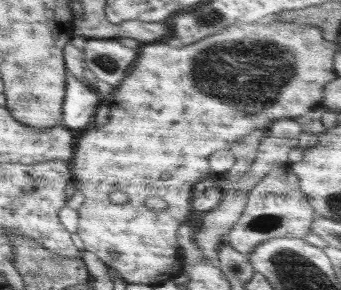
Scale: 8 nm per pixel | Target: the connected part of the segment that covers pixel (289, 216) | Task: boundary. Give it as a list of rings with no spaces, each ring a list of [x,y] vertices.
[[[289,165],[271,169],[263,179],[249,192],[249,201],[239,220],[227,233],[227,241],[243,255],[248,255],[269,239],[295,237],[301,239],[311,232],[311,222],[315,216],[310,200],[300,189],[300,182]]]

